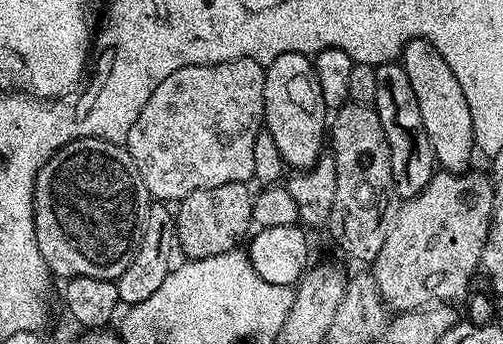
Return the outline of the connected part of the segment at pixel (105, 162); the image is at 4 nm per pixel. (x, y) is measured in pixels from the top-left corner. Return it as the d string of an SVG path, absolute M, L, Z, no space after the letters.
M104 138L77 139L75 142L65 144L55 152L55 155L39 170L39 175L35 177L35 235L37 236L37 248L45 260L47 269L59 280L76 278L77 276L93 276L97 280L119 279L121 272L125 272L125 268L129 268L131 257L135 255L135 249L139 247L148 205L149 195L141 180L141 172L137 172L137 164L133 164L133 156L129 156L126 145L118 142L106 142Z

